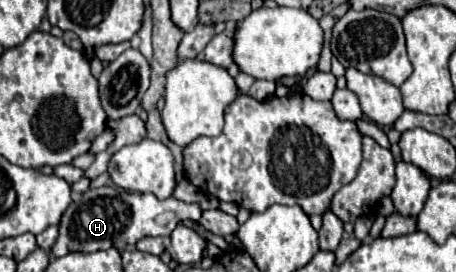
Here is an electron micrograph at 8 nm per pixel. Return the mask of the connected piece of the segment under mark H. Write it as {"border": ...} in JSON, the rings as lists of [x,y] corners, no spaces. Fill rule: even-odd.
{"border":[[[108,186],[86,190],[80,202],[72,202],[66,210],[66,216],[60,220],[60,232],[50,256],[64,256],[70,252],[98,252],[116,248],[122,252],[128,244],[134,244],[146,236],[170,236],[172,230],[186,220],[198,222],[202,216],[200,204],[186,204],[174,196],[158,200],[154,194],[114,190]]]}

